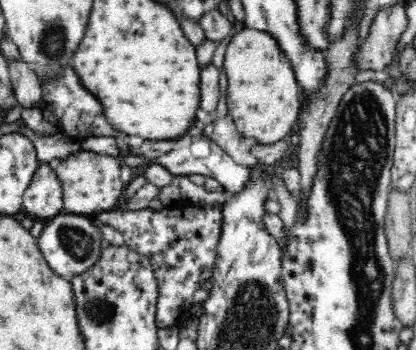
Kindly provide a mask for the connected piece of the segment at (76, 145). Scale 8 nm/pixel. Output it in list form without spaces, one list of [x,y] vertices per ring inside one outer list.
[[[20,122],[16,128],[18,128],[16,132],[32,141],[40,162],[48,163],[53,158],[63,159],[81,150],[80,141],[69,138],[64,132],[55,131],[53,135],[44,136],[31,130],[24,122]]]

